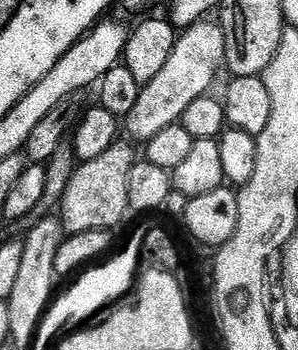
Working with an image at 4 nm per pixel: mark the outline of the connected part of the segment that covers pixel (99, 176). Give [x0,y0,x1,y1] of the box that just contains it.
[60,140,136,235]

